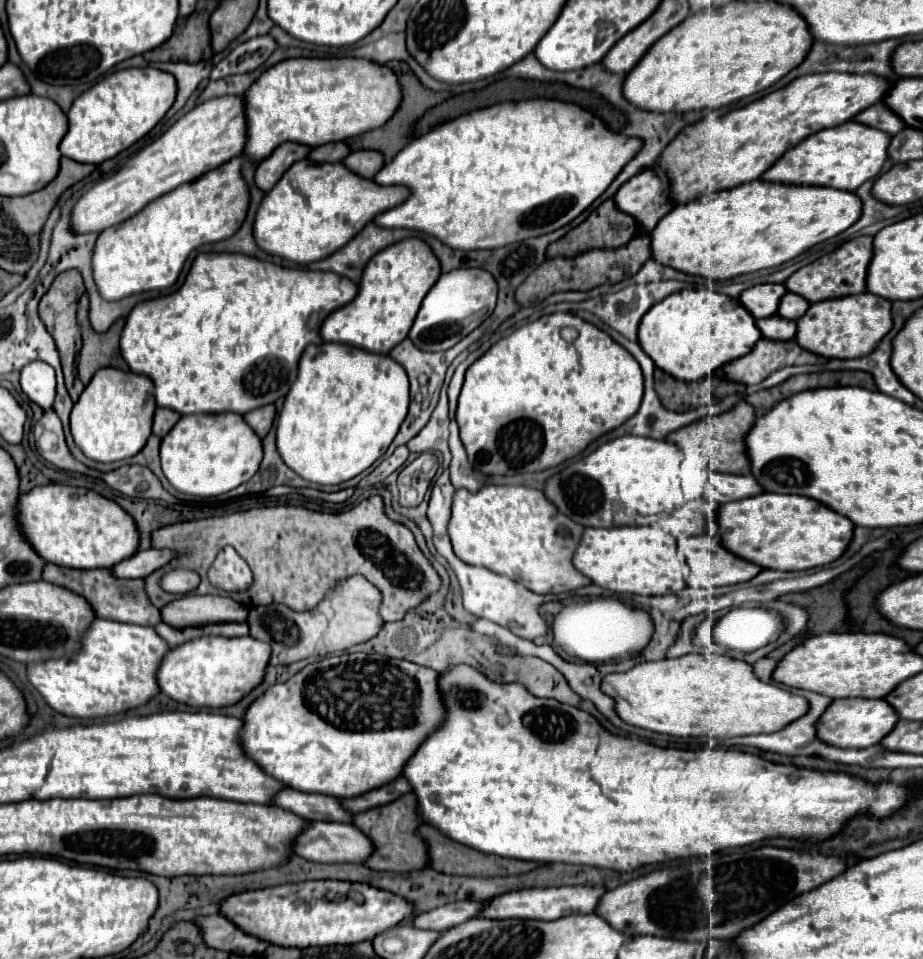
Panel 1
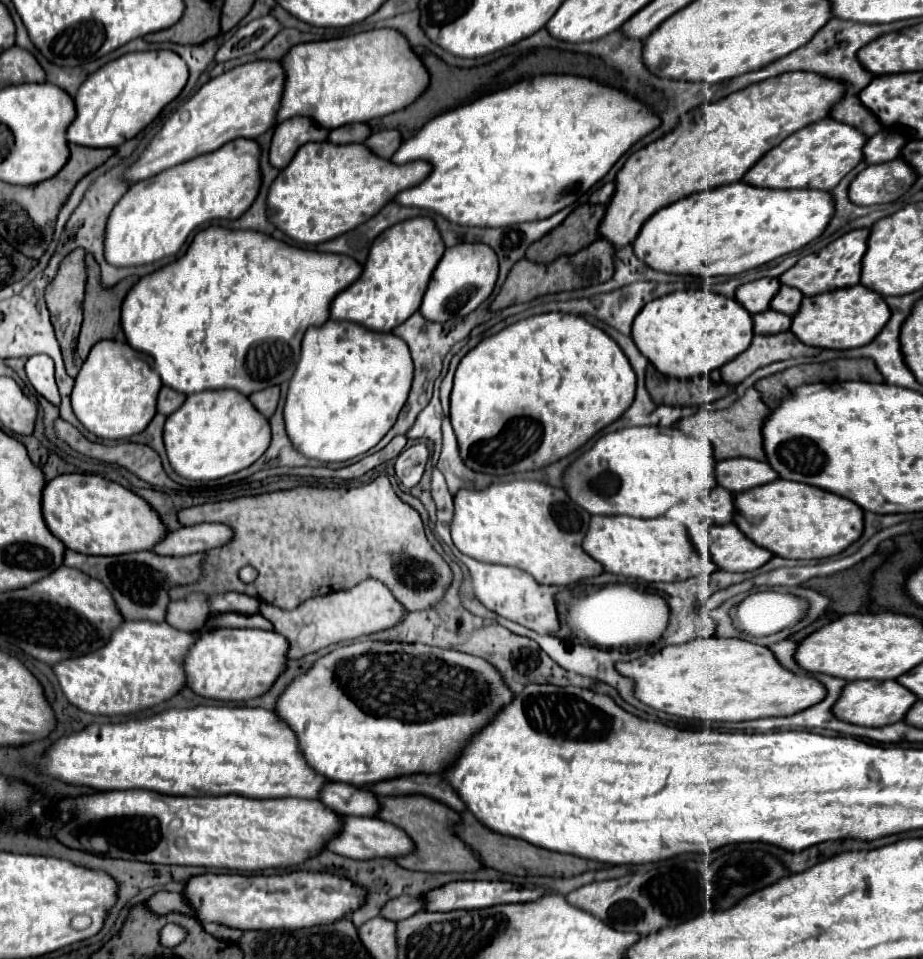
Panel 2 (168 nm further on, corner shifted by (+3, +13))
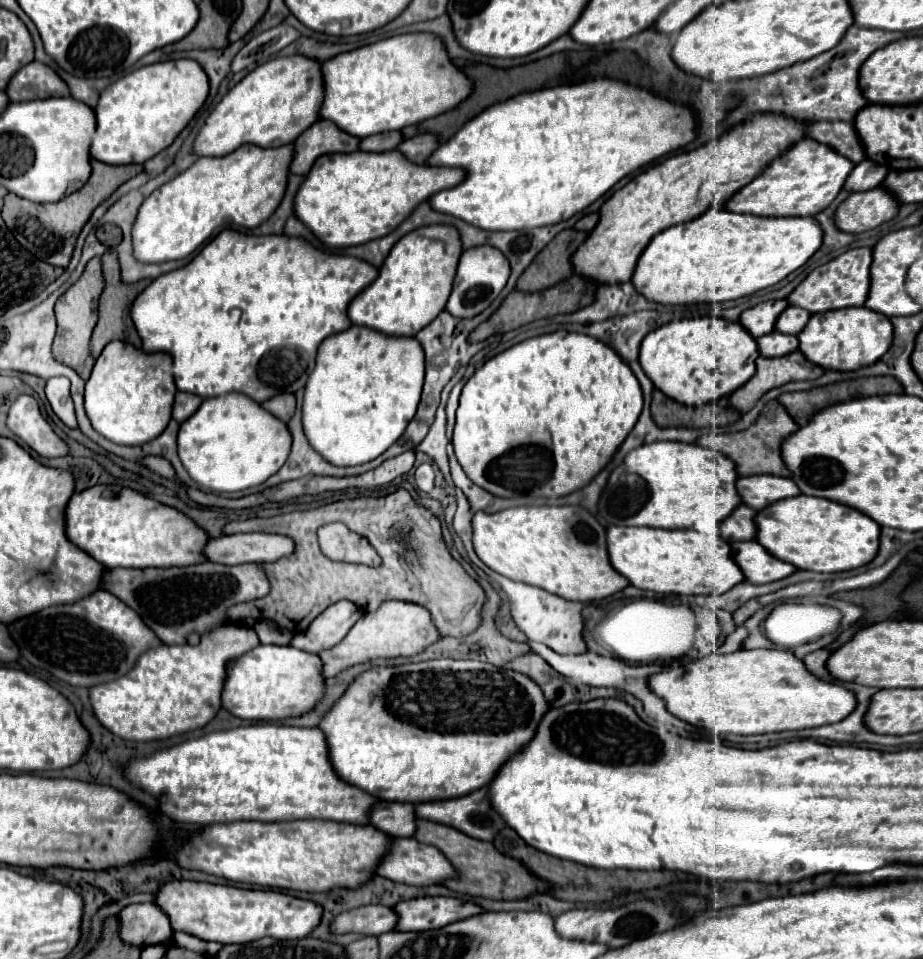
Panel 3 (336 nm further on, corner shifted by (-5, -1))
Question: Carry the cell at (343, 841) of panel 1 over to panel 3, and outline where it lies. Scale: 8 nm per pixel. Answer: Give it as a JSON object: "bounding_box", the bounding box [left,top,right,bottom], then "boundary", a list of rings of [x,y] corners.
{"bounding_box":[379,838,455,886],"boundary":[[[395,838],[391,852],[383,858],[381,866],[379,866],[379,876],[395,880],[395,882],[403,882],[409,886],[431,886],[431,884],[441,884],[443,880],[453,878],[455,866],[445,858],[445,854],[429,844],[421,844],[415,838]]]}

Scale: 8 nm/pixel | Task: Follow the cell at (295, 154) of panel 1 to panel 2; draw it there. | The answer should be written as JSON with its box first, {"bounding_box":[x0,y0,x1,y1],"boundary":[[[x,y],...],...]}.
{"bounding_box":[269,118,329,170],"boundary":[[[289,118],[275,126],[275,134],[269,148],[269,164],[277,170],[285,168],[293,154],[307,142],[323,142],[329,130],[315,126],[309,118]]]}

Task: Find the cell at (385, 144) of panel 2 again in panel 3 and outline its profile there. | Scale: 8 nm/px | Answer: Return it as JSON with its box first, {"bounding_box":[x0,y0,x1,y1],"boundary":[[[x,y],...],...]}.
{"bounding_box":[397,134,439,164],"boundary":[[[419,134],[413,136],[409,140],[403,140],[403,144],[399,144],[397,150],[401,150],[411,162],[415,164],[425,164],[429,160],[429,156],[439,148],[439,136],[437,134]]]}

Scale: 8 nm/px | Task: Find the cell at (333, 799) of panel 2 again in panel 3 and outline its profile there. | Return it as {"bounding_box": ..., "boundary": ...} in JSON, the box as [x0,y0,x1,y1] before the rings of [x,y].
{"bounding_box":[371,800,417,838],"boundary":[[[381,800],[371,810],[371,824],[393,838],[415,836],[417,832],[415,822],[417,822],[417,816],[415,816],[413,804]]]}

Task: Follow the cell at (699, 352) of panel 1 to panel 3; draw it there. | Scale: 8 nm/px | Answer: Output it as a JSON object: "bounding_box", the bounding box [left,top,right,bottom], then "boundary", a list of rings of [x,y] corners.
{"bounding_box":[639,318,757,406],"boundary":[[[691,318],[669,322],[649,332],[641,344],[639,364],[669,398],[687,406],[703,406],[741,388],[755,374],[757,342],[737,322],[723,318]]]}

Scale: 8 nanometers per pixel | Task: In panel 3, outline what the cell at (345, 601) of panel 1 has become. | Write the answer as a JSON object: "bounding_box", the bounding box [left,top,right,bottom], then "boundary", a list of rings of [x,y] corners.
{"bounding_box":[321,600,441,678],"boundary":[[[389,600],[381,604],[381,608],[373,614],[361,616],[355,626],[349,630],[349,634],[331,650],[321,652],[323,660],[323,674],[327,678],[337,676],[339,672],[363,664],[375,658],[399,658],[399,656],[415,656],[421,654],[425,648],[435,644],[441,638],[437,626],[433,624],[433,618],[427,608],[411,602],[397,602]]]}

